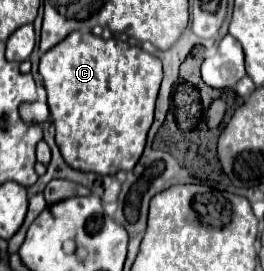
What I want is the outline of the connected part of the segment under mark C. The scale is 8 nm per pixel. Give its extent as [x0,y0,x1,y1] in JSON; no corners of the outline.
[40,31,162,175]

